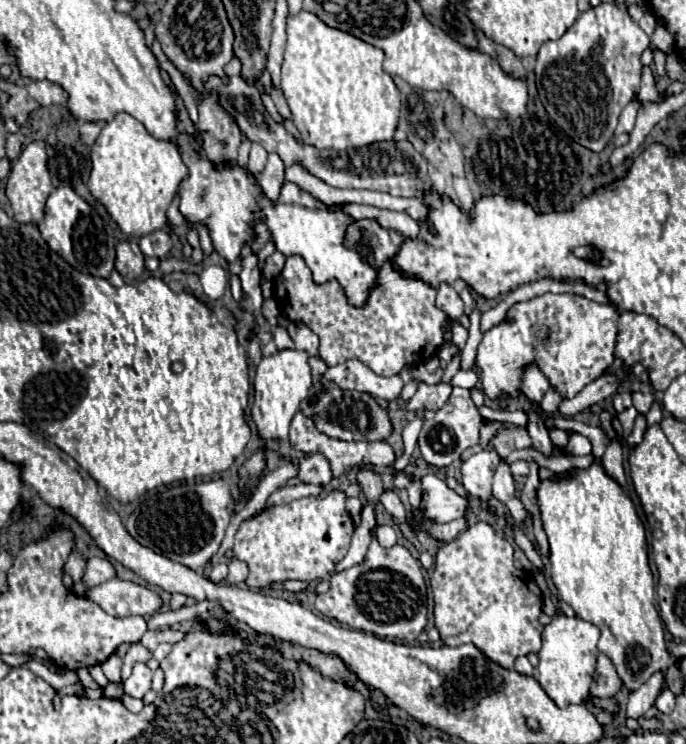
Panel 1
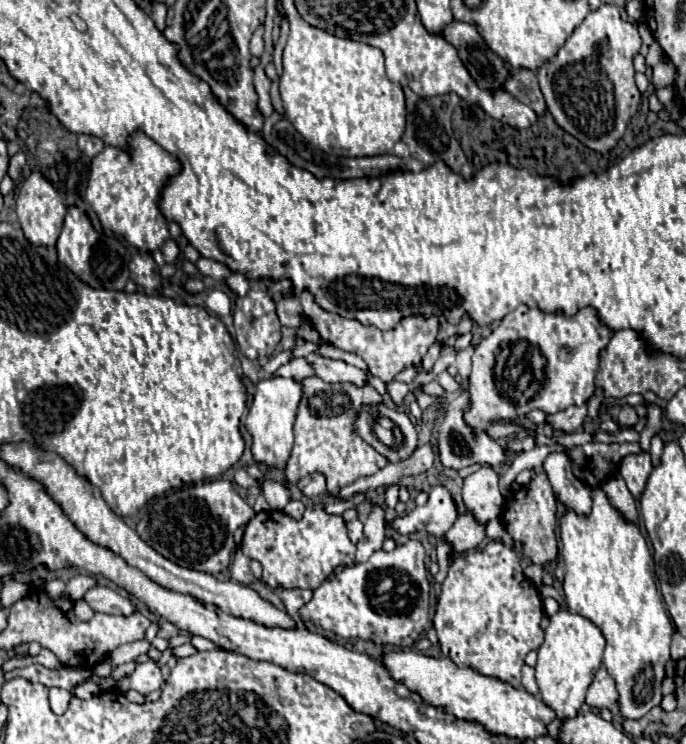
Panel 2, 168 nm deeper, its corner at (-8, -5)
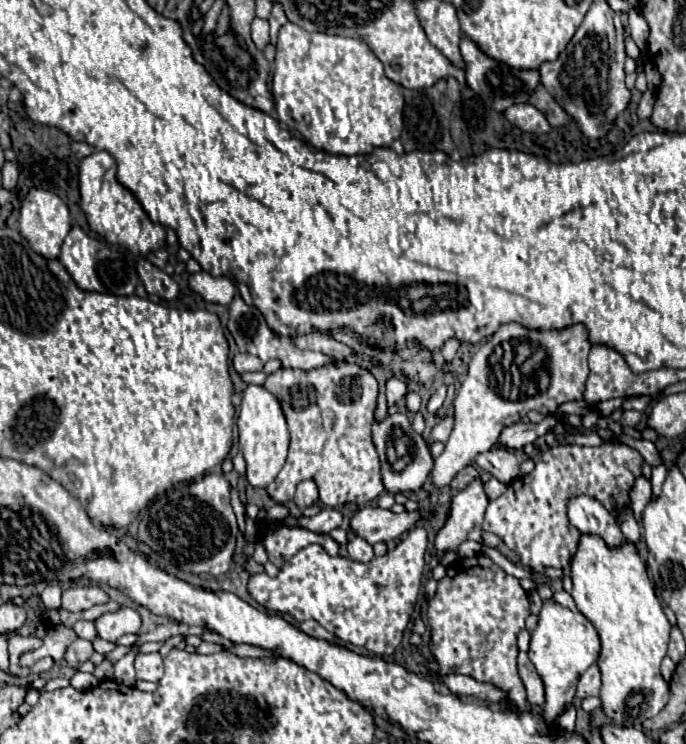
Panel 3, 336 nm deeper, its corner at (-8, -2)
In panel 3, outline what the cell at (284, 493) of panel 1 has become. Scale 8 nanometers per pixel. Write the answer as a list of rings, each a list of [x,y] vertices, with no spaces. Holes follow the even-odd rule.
[[[444,418],[438,426],[434,426],[434,428],[430,430],[426,442],[428,442],[428,444],[434,444],[434,442],[442,442],[442,444],[444,444],[444,442],[448,440],[450,432],[452,432],[452,418]]]

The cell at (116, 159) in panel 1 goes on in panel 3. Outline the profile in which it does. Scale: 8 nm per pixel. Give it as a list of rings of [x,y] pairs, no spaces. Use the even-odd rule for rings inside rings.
[[[100,150],[80,162],[80,198],[90,228],[108,242],[126,246],[134,254],[148,254],[166,244],[166,228],[154,224],[142,210],[138,198],[116,180],[116,162],[112,154]]]

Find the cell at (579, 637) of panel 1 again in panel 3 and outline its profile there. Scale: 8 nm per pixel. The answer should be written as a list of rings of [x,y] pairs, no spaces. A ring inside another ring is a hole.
[[[548,584],[540,586],[538,593],[544,600],[544,606],[540,610],[538,626],[532,632],[528,656],[532,664],[536,666],[536,672],[542,678],[544,690],[546,690],[542,720],[546,726],[552,726],[558,720],[558,716],[574,702],[580,674],[598,660],[600,638],[598,638],[596,628],[586,616],[552,602],[552,590]]]

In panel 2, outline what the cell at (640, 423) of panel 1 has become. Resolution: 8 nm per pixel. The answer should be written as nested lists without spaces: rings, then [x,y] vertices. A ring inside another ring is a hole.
[[[648,453],[640,455],[628,455],[620,465],[620,475],[628,485],[628,491],[634,499],[640,499],[640,493],[644,491],[644,485],[648,481],[648,473],[652,473],[652,463]]]

